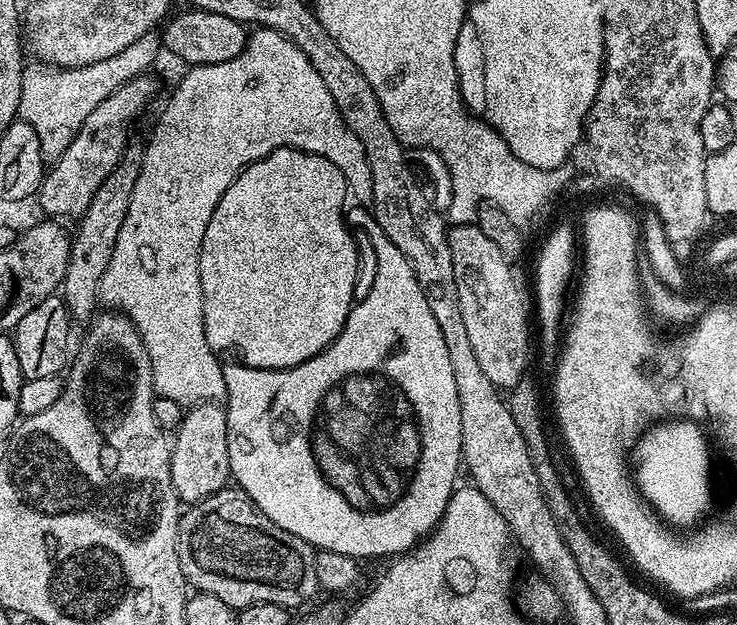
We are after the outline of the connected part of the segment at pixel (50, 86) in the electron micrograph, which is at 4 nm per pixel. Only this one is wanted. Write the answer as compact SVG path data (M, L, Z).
M155 31L142 34L138 42L130 42L126 50L118 50L110 58L102 58L102 62L94 62L90 66L77 68L57 68L54 64L43 62L29 63L22 78L22 98L20 99L19 119L34 126L34 134L38 134L40 149L45 161L55 162L62 154L66 154L66 146L74 142L78 130L82 130L82 122L92 113L118 86L130 82L135 76L143 76L148 67L162 53L162 40Z

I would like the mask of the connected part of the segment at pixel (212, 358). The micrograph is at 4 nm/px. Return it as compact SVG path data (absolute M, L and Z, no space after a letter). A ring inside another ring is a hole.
M257 27L248 37L248 44L234 58L228 62L217 64L198 64L187 69L188 73L180 80L180 85L172 92L168 105L160 112L160 121L152 128L152 137L148 145L143 145L144 157L138 170L138 182L134 182L134 190L130 194L130 206L126 210L126 218L118 230L118 242L114 242L114 254L110 258L110 266L106 266L106 274L102 274L100 283L100 300L109 300L113 309L119 310L127 316L128 321L138 330L142 338L144 348L148 352L148 358L152 363L152 387L156 396L174 398L182 406L195 406L197 404L215 404L223 401L228 395L226 382L222 378L222 366L215 352L212 351L210 342L206 342L206 330L204 329L204 307L202 306L202 282L200 281L200 251L202 250L202 238L206 234L206 226L210 226L210 218L226 190L238 178L238 174L255 160L261 160L263 156L270 155L275 148L297 148L300 152L309 152L315 156L326 158L342 170L342 174L348 183L348 191L360 203L360 206L371 205L372 183L370 182L370 162L366 162L366 150L362 150L362 142L354 138L352 131L346 126L338 106L334 106L334 98L330 98L330 90L322 82L318 70L310 66L306 54L294 46L282 34L278 34L269 28Z

